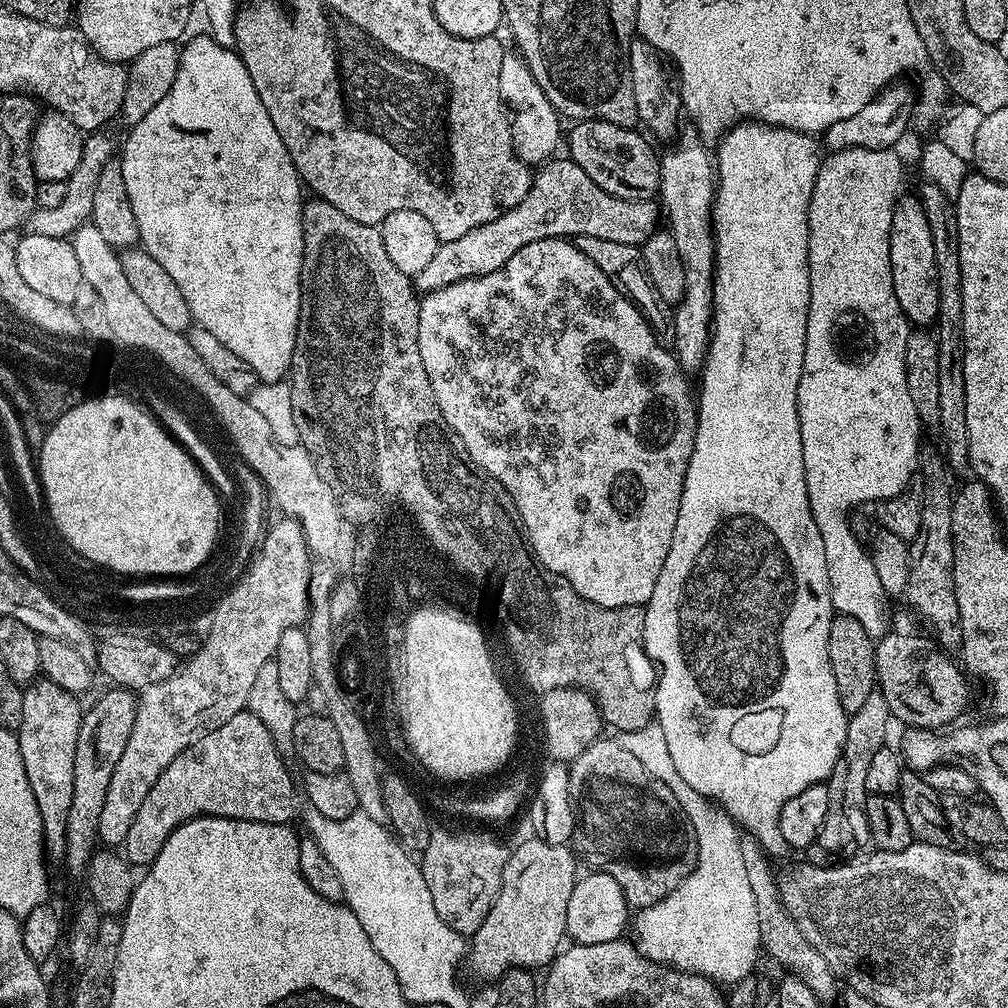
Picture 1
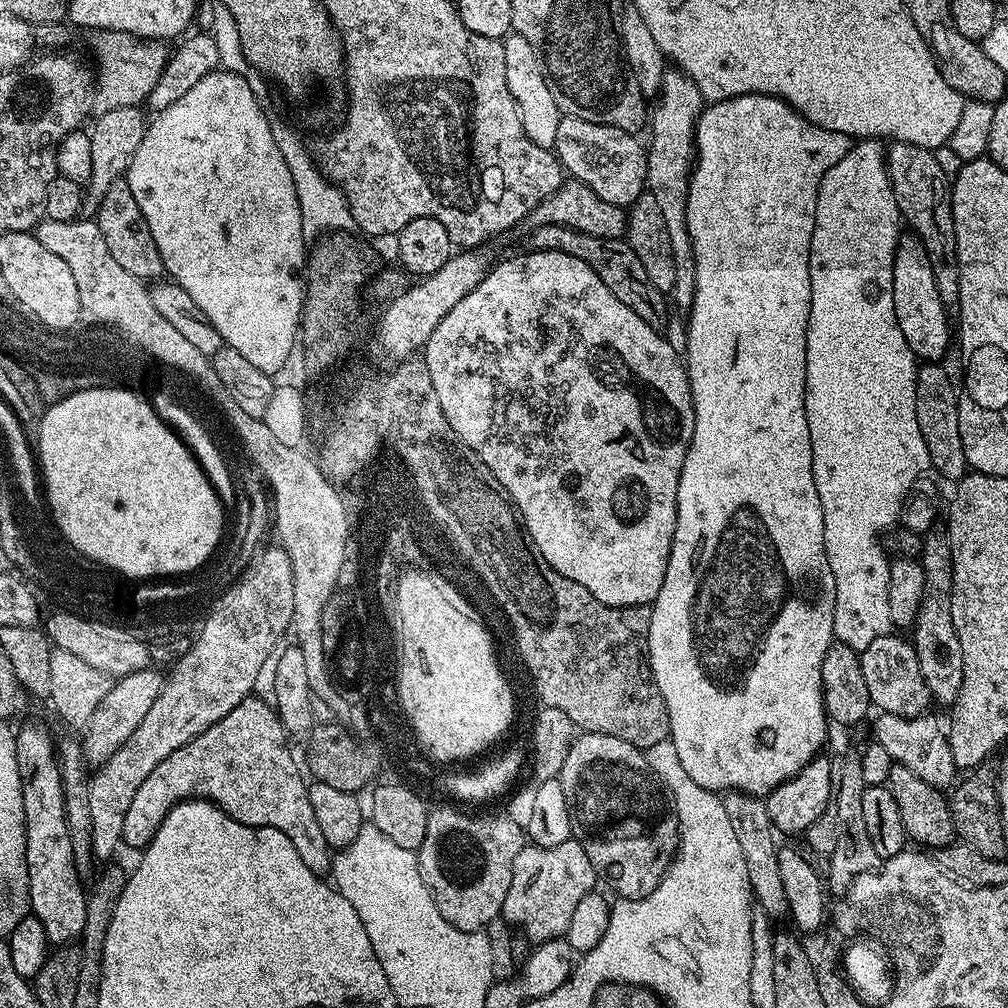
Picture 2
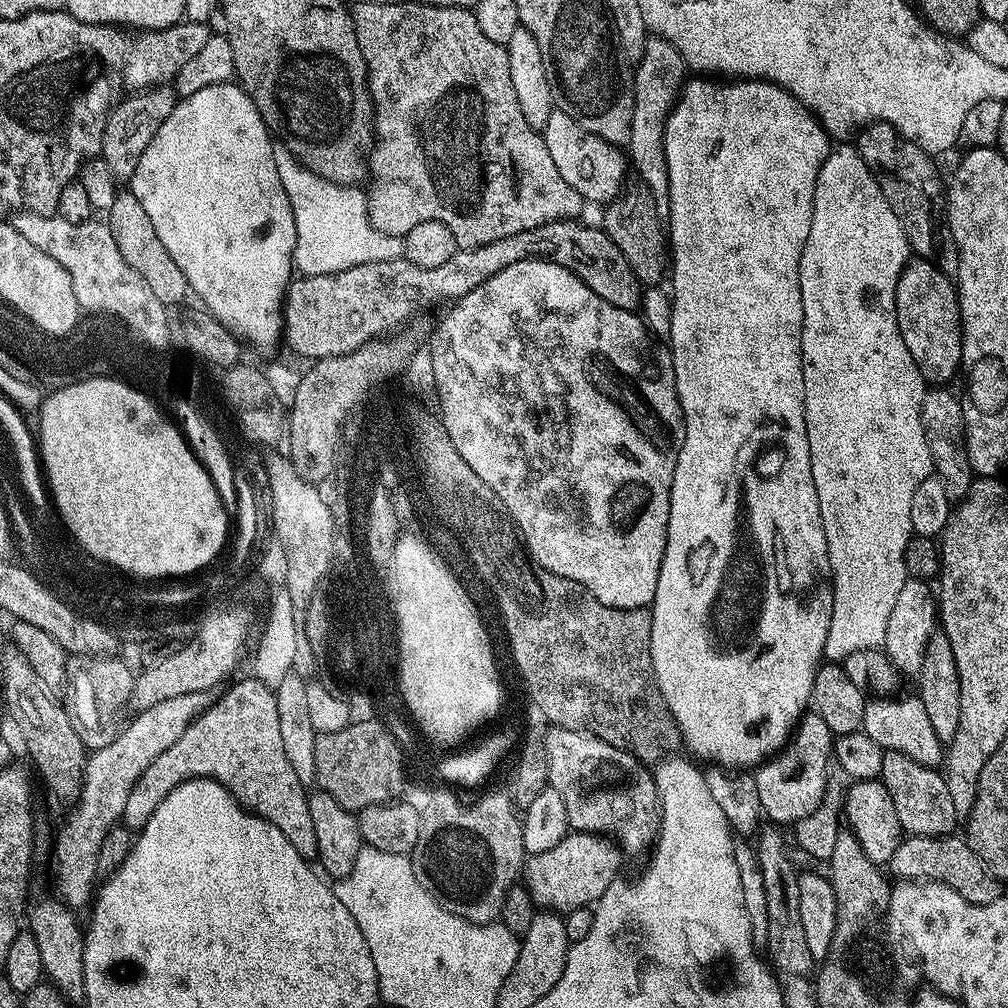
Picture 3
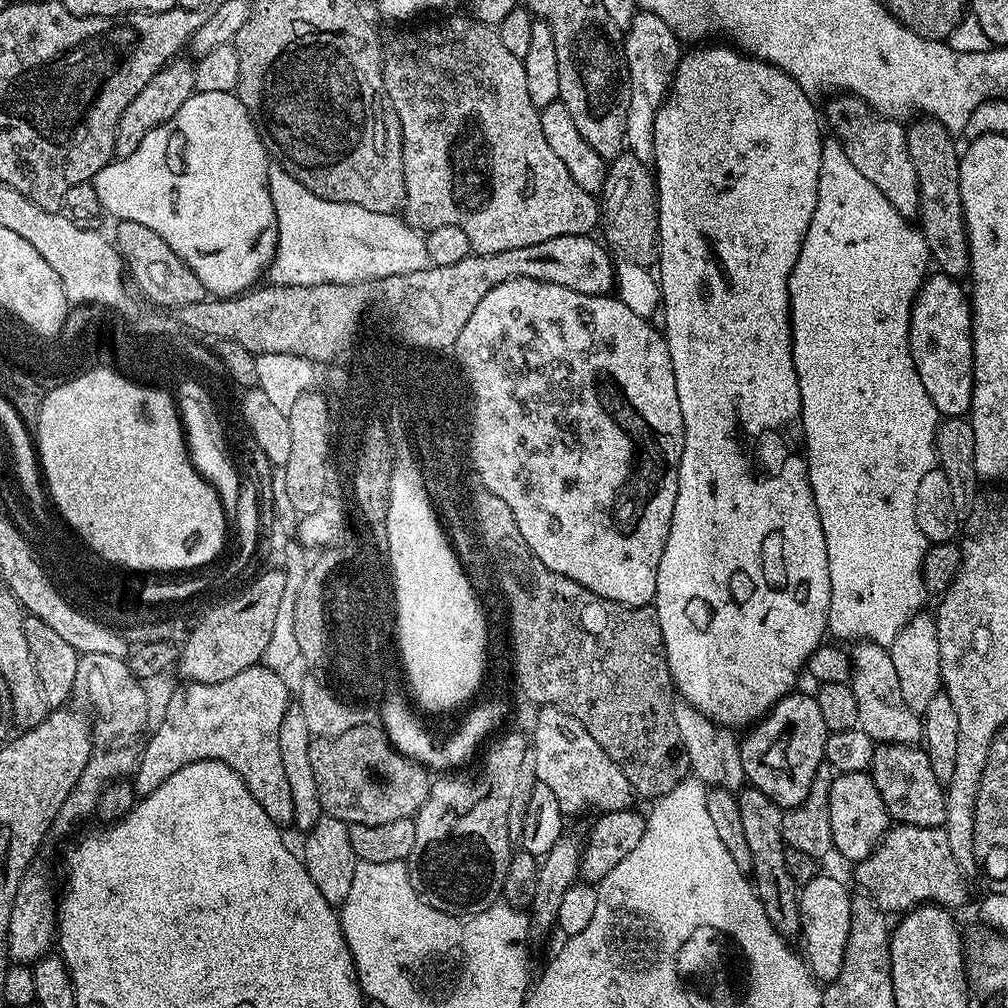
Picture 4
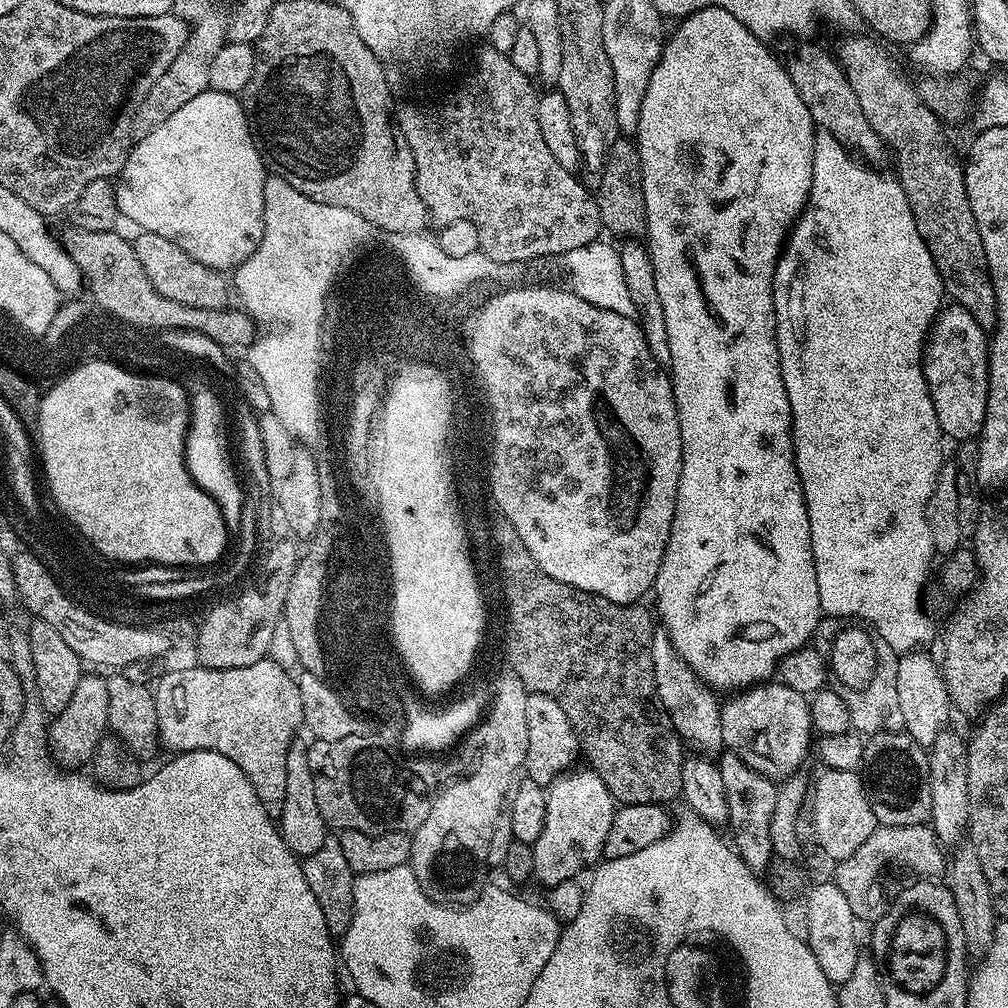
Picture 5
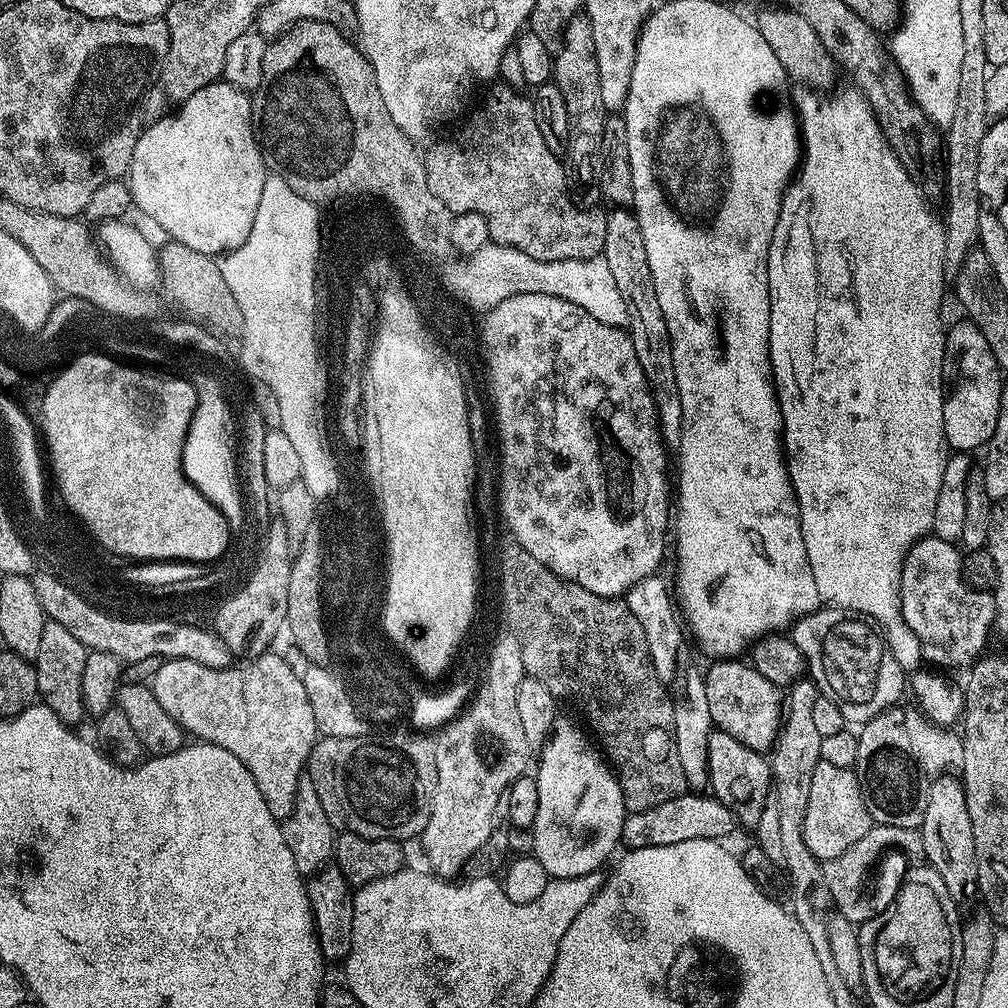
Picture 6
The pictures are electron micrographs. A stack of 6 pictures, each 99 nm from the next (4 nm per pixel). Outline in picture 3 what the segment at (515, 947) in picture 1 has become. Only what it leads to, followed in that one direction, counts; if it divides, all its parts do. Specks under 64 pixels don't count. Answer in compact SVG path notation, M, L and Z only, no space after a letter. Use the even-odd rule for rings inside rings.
M569 831L550 850L528 856L522 869L522 884L532 896L535 907L567 914L585 906L595 905L618 878L622 852L611 839L595 832Z

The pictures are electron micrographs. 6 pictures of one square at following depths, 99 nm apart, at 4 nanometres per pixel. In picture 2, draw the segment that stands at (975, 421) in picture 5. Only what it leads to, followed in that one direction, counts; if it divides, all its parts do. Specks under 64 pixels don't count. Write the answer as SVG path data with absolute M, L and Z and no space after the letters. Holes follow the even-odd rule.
M901 235L896 243L894 254L894 318L898 318L898 327L910 346L912 353L920 362L940 362L948 352L948 339L953 339L954 332L948 329L946 309L942 298L938 298L938 286L934 286L934 270L930 270L930 258L926 258L926 246L914 235Z

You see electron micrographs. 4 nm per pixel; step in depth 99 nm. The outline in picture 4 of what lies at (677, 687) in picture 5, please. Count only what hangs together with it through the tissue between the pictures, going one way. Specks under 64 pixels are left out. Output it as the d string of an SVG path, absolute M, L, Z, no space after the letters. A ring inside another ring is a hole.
M683 702L676 704L674 722L678 726L678 734L682 738L688 755L691 775L705 786L739 793L740 789L745 787L746 781L742 770L742 754L737 733L720 724L715 724L704 712Z

